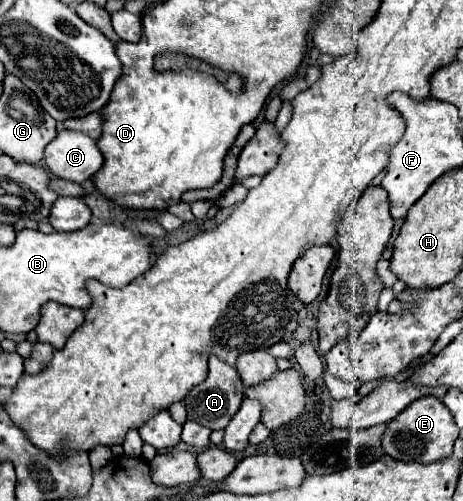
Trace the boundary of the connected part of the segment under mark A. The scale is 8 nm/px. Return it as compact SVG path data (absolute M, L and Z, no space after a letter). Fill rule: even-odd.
M210 355L208 367L210 367L208 379L204 383L192 387L188 391L188 395L184 397L186 419L202 423L202 425L206 425L210 429L224 429L230 423L230 419L234 417L234 413L240 409L240 403L244 399L244 387L242 387L242 381L240 381L236 369L230 367L228 363L220 361L218 357Z

